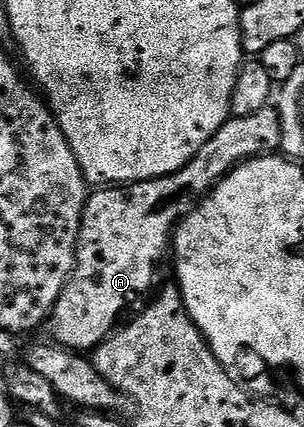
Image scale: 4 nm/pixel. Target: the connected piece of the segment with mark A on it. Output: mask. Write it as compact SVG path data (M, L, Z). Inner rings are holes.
M267 105L255 112L255 116L229 117L223 128L219 128L219 132L215 132L215 136L211 136L211 140L207 140L207 144L203 144L203 148L199 148L197 155L183 168L179 168L179 172L171 172L167 176L152 178L146 182L101 188L93 192L97 194L90 193L81 217L81 235L77 237L77 265L74 266L73 275L54 304L53 313L47 322L47 326L53 329L52 341L66 350L92 352L118 329L122 320L140 314L149 305L150 295L158 289L156 286L161 282L161 273L165 270L165 262L167 266L173 232L178 222L241 162L278 153L281 150L282 136L281 115L272 105Z

